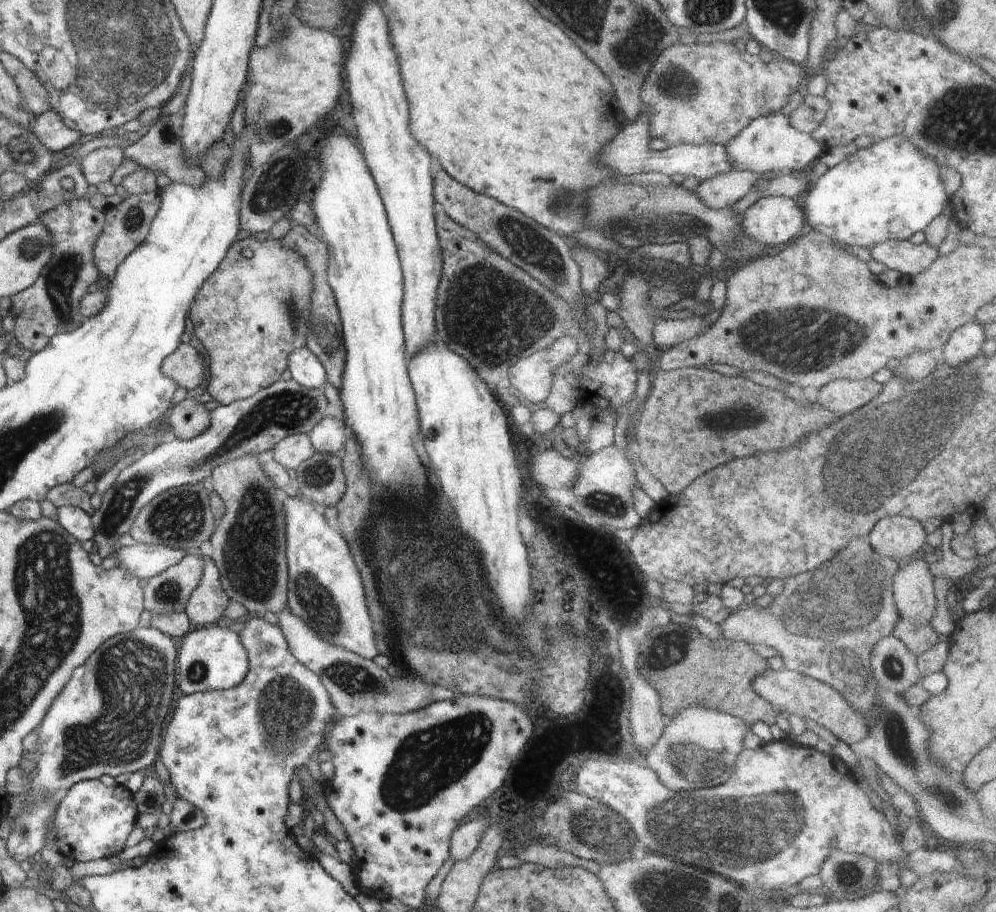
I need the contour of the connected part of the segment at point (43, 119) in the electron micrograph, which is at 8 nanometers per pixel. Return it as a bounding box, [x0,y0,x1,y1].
[30,109,82,155]

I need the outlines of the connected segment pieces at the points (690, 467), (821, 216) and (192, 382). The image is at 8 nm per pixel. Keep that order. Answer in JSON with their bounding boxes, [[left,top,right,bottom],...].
[[633,367,838,495],[800,134,950,249],[162,343,204,391]]

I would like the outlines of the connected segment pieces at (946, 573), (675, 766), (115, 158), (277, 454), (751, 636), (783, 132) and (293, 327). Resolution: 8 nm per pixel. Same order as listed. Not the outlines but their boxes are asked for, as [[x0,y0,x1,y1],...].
[[929,522,980,583],[642,706,750,792],[80,147,124,185],[272,434,314,469],[720,538,939,722],[725,114,824,177],[190,235,314,405]]

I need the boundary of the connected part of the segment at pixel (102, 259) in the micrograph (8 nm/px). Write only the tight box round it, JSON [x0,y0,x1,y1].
[94,192,160,284]

